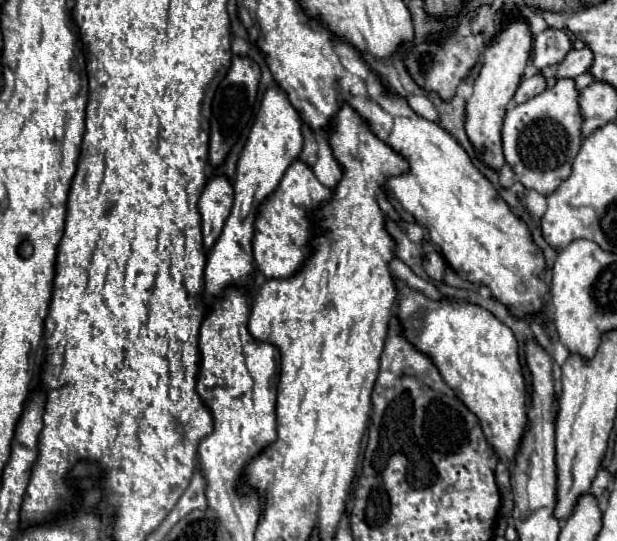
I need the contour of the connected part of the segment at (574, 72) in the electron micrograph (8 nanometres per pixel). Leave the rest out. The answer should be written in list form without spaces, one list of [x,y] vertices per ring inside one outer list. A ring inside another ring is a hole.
[[[583,47],[581,51],[573,49],[571,53],[567,53],[567,57],[559,65],[539,69],[537,73],[543,79],[549,79],[549,77],[553,77],[553,79],[575,79],[577,75],[585,73],[591,63],[593,63],[593,53],[587,47]]]

